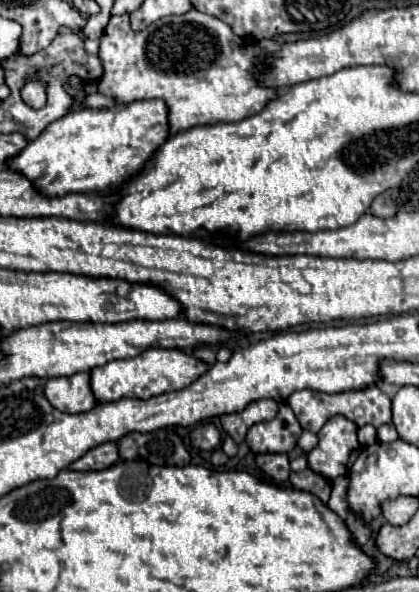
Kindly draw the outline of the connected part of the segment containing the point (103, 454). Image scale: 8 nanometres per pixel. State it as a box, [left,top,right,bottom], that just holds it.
[70,442,120,472]

